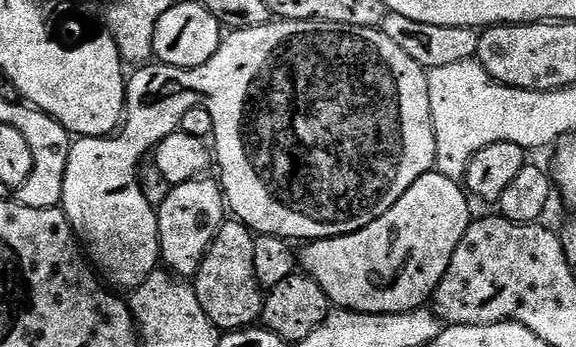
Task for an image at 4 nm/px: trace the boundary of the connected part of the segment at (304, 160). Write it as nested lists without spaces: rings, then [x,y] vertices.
[[[273,20],[267,22],[262,28],[246,28],[245,30],[231,31],[221,41],[218,52],[206,60],[206,64],[198,64],[198,68],[183,70],[177,66],[163,64],[144,64],[131,71],[126,82],[126,113],[124,121],[115,136],[106,138],[76,138],[70,148],[70,156],[66,160],[66,180],[62,184],[60,206],[72,225],[77,239],[82,243],[87,257],[94,263],[95,269],[113,287],[128,286],[134,288],[146,280],[153,270],[157,269],[160,262],[160,233],[156,219],[157,207],[146,200],[140,187],[140,167],[142,163],[155,151],[157,144],[166,140],[166,136],[175,134],[182,116],[195,106],[206,108],[214,120],[214,162],[220,165],[218,181],[224,191],[224,201],[227,209],[232,210],[237,219],[243,222],[249,230],[257,235],[273,234],[279,238],[297,240],[315,240],[318,238],[337,238],[343,234],[352,234],[355,230],[366,228],[378,216],[385,214],[418,180],[423,174],[429,173],[434,164],[437,165],[436,133],[430,112],[430,92],[428,91],[428,76],[423,66],[420,66],[398,44],[393,44],[379,28],[371,30],[361,26],[347,26],[333,22],[289,22],[287,20]]]

